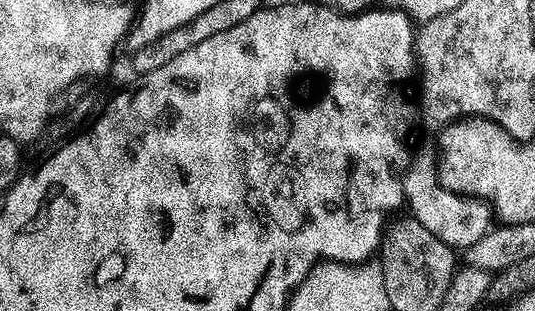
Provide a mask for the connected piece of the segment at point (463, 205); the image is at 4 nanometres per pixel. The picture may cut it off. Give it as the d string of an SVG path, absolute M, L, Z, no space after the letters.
M421 150L409 162L405 174L400 175L399 185L405 189L404 205L409 206L408 213L423 224L432 236L437 237L443 244L450 246L454 251L463 252L475 240L479 240L491 229L491 210L484 201L474 200L468 196L452 194L441 186L437 179L437 168L434 155Z

